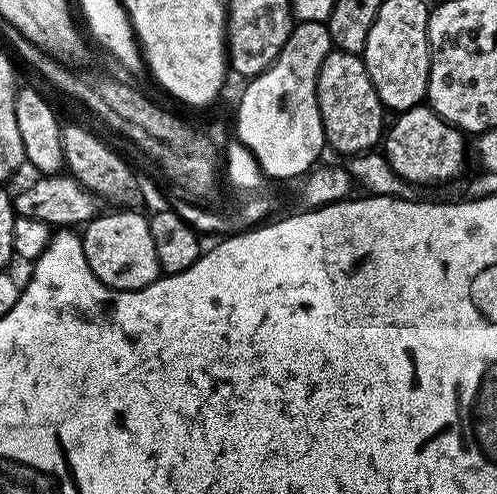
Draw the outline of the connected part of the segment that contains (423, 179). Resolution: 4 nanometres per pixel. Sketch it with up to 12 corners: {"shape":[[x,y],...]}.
{"shape":[[427,105],[389,125],[390,170],[413,186],[464,166],[465,135]]}

